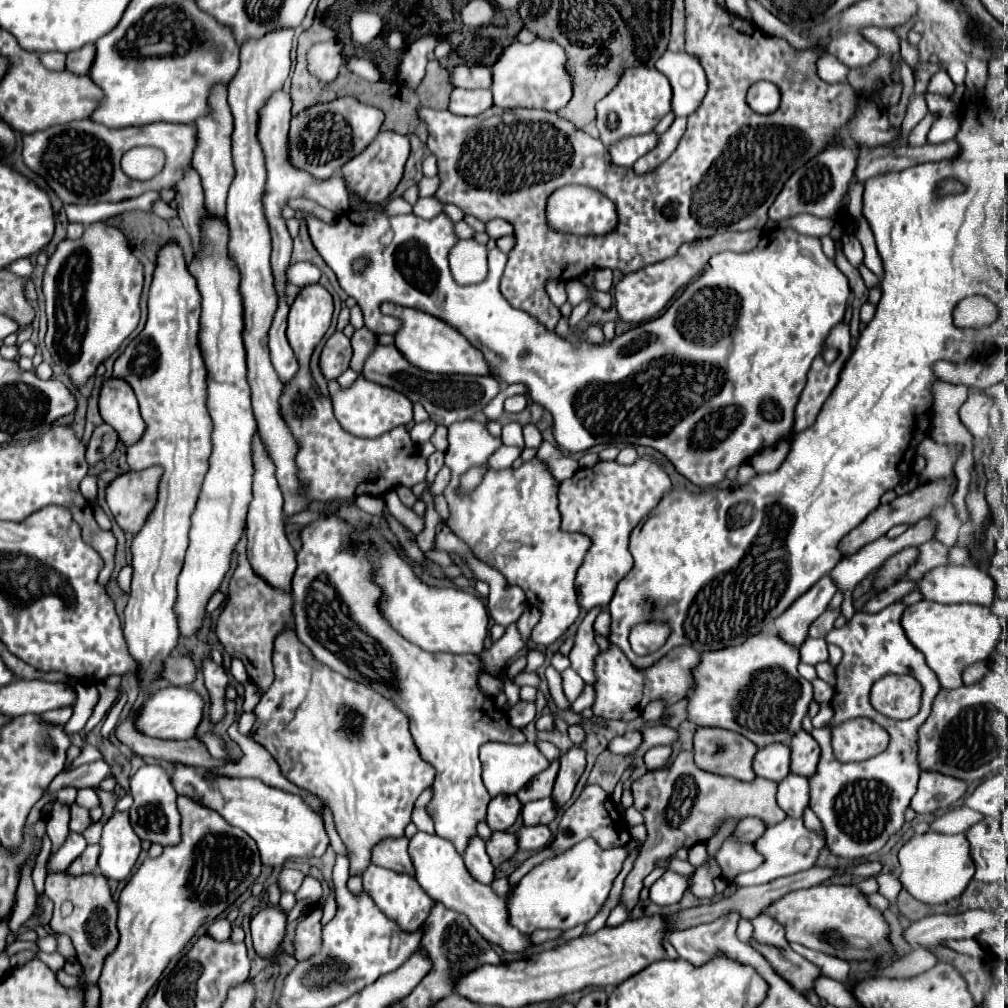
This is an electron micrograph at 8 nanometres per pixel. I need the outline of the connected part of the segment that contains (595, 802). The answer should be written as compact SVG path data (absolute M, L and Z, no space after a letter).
M588 784L580 798L564 812L562 820L560 820L560 826L558 826L558 832L554 836L554 842L550 846L546 846L544 850L540 850L538 854L530 856L526 862L522 862L512 874L510 874L510 886L516 886L520 882L520 878L524 874L528 874L534 866L538 866L540 862L548 860L548 858L554 858L562 852L566 852L568 848L572 848L574 844L586 840L586 838L594 838L598 842L600 848L614 848L614 846L624 846L630 842L630 832L628 832L628 824L626 820L622 818L622 814L616 810L616 804L612 802L612 798L598 786L598 784Z

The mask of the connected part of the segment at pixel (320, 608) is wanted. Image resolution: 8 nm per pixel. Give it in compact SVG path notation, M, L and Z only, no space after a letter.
M328 516L320 522L312 522L302 530L302 548L296 554L298 568L292 578L292 612L296 620L296 632L298 638L316 654L320 662L326 666L332 666L334 672L356 680L374 692L380 692L384 698L392 700L398 710L402 710L410 718L410 732L414 736L414 742L420 750L420 754L432 762L436 768L436 780L434 780L434 798L428 804L428 810L434 820L436 834L442 838L448 838L458 854L464 854L470 840L478 834L476 828L480 822L486 822L486 808L490 802L490 796L482 784L480 778L480 762L478 762L478 748L484 742L510 742L510 744L522 744L526 742L520 728L514 728L508 722L508 716L504 716L490 694L486 694L478 678L480 674L490 674L494 678L500 678L502 670L506 668L508 660L514 658L522 650L522 638L516 630L516 626L508 626L506 634L494 642L486 652L478 656L450 656L450 654L432 654L422 650L420 646L408 642L402 638L396 630L390 628L390 624L384 620L380 610L376 608L376 600L380 598L378 586L372 582L372 568L370 562L364 558L362 548L356 546L358 534L352 526L348 526L344 520L338 520L336 516Z

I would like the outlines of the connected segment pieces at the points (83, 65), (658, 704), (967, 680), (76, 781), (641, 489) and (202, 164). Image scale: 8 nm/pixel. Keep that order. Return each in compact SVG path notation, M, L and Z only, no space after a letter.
M94 44L82 46L80 50L74 50L72 54L68 54L66 70L74 72L74 74L88 74L94 64L94 58L96 58L96 46Z
M658 698L658 700L650 702L650 704L644 708L644 712L642 712L642 718L644 718L644 720L656 720L656 718L660 718L660 716L662 716L664 708L666 708L664 700L662 700L662 698Z
M986 662L968 666L968 668L962 672L962 682L964 682L964 684L976 684L978 680L984 678L986 672L988 672L988 664L986 664Z
M92 762L86 766L78 766L74 770L64 770L60 774L56 774L56 778L48 784L48 788L44 792L58 792L66 786L72 786L76 790L80 788L96 788L100 782L104 782L106 778L112 776L112 768L106 762Z
M638 458L630 466L618 464L616 460L598 462L592 468L580 468L572 478L568 478L560 484L558 498L560 498L562 530L564 532L584 532L584 534L590 534L590 538L592 538L592 548L588 550L588 554L584 558L584 564L580 566L575 578L578 589L578 603L584 610L606 608L608 606L608 602L612 600L612 596L616 592L618 582L634 566L634 558L628 550L630 532L656 506L656 502L660 502L662 494L668 492L670 488L672 488L672 484L670 484L668 474L654 460L646 460L646 458Z
M216 86L212 90L210 106L212 106L212 114L194 122L194 126L198 130L200 146L196 148L196 154L192 158L192 166L194 166L194 170L202 178L202 188L204 188L204 194L206 194L206 206L210 210L210 214L214 218L218 218L218 220L226 220L228 188L230 188L230 184L232 184L232 180L236 176L236 170L234 170L234 162L232 162L232 130L234 130L234 120L232 120L228 102L226 102L226 88L224 86Z

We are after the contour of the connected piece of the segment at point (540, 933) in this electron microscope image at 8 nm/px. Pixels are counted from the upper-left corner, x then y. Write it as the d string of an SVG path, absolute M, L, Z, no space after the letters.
M536 930L536 932L532 932L530 938L534 944L542 944L546 940L556 940L560 936L562 936L562 930Z

